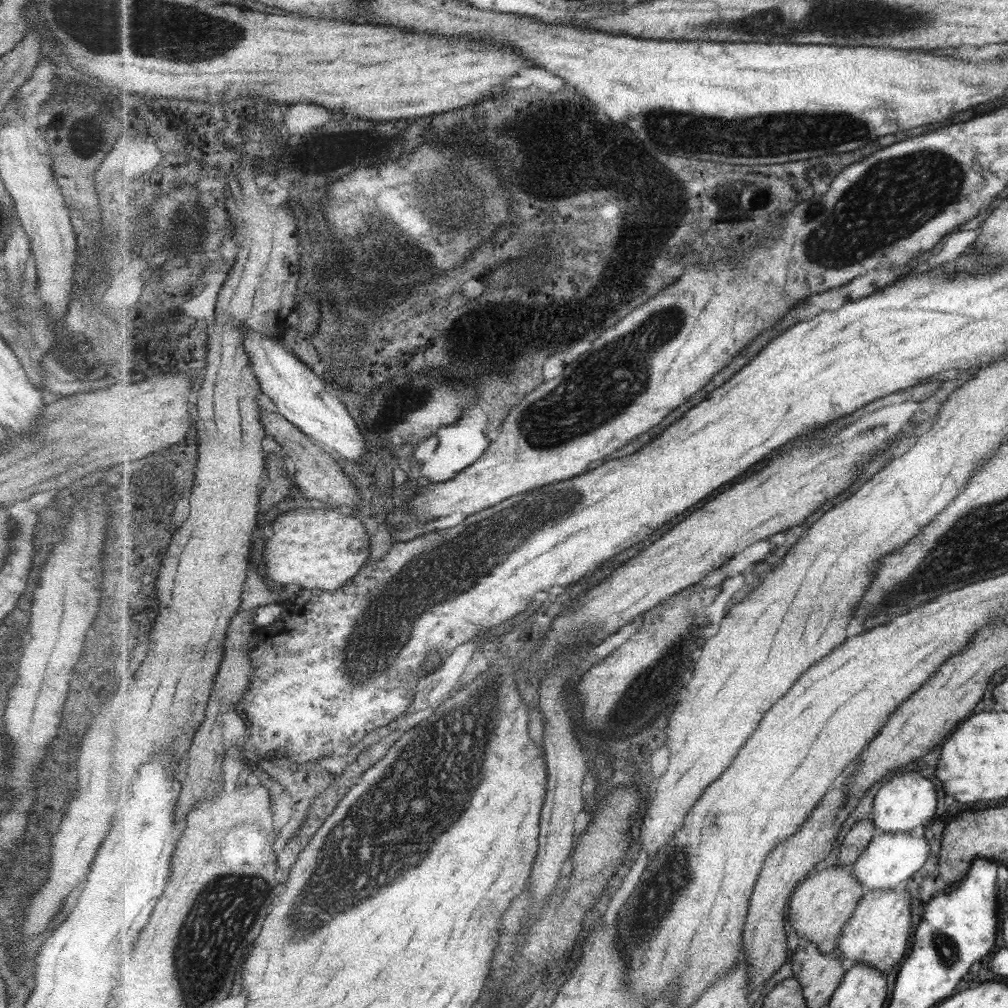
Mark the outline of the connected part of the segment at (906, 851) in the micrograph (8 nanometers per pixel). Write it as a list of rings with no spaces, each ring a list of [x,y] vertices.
[[[913,832],[881,833],[869,843],[861,858],[853,865],[857,879],[872,890],[895,890],[923,868],[931,856],[931,844],[927,838],[915,838]]]

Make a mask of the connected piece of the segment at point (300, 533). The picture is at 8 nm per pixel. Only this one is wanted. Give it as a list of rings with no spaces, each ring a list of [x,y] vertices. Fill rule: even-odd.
[[[313,505],[285,512],[273,528],[275,536],[265,546],[265,564],[267,576],[275,582],[296,584],[301,589],[340,591],[369,560],[372,532],[356,516],[330,506]]]

